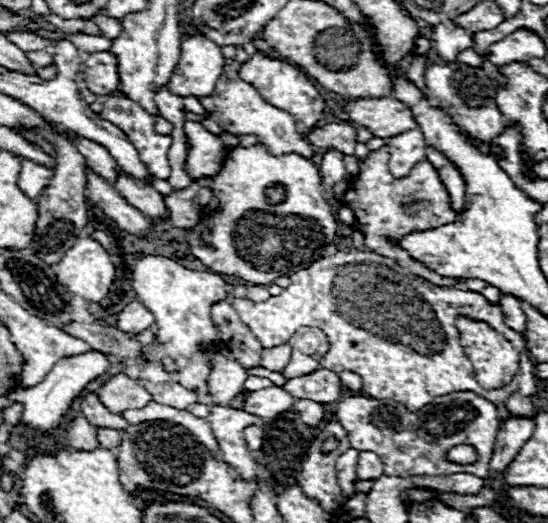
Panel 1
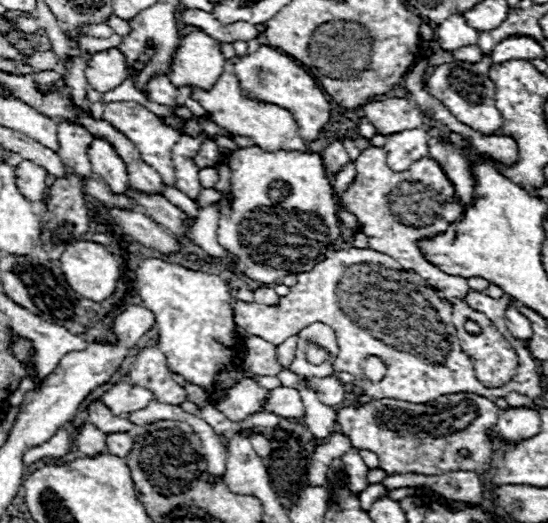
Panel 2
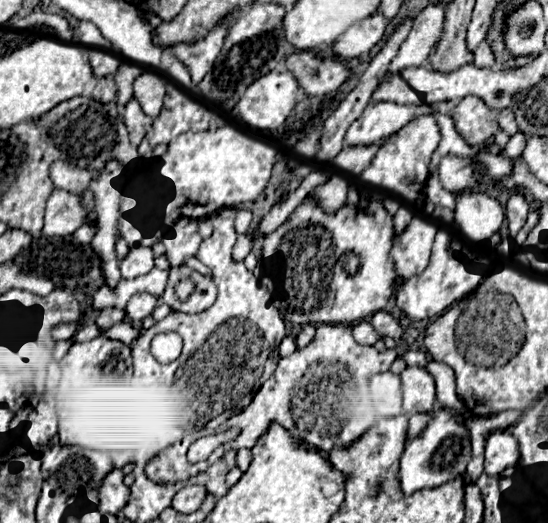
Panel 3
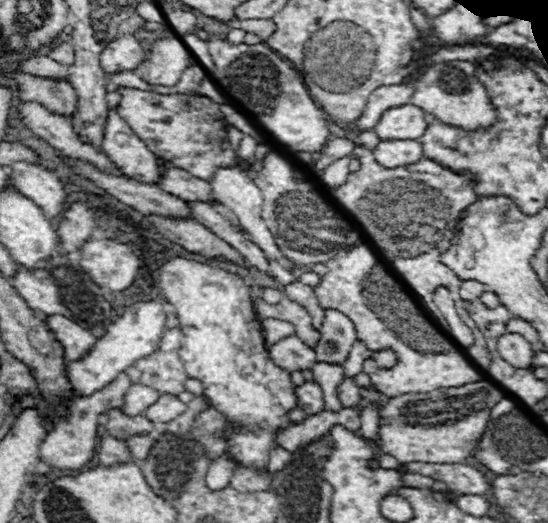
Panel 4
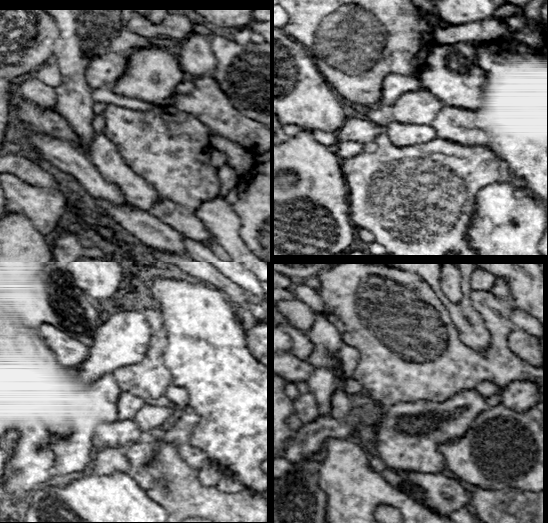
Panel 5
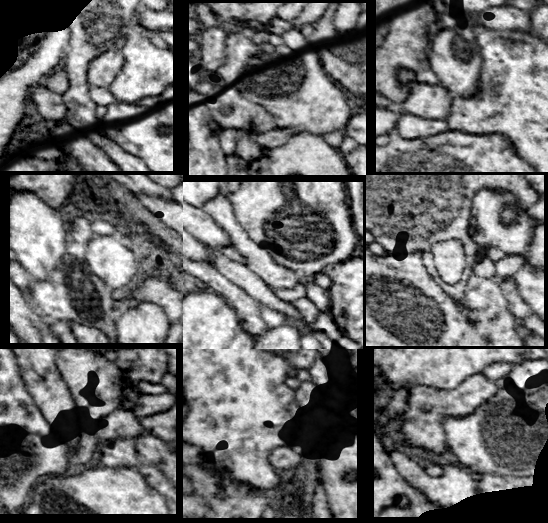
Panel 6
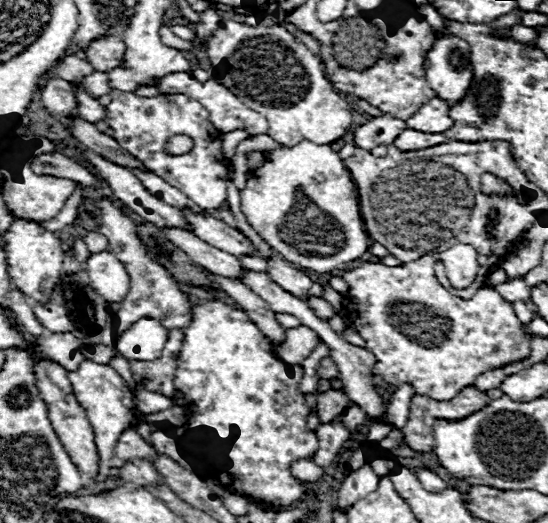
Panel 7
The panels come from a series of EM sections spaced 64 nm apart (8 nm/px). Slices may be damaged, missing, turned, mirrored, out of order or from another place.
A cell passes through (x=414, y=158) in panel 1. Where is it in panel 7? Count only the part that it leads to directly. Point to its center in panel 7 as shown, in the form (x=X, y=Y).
(x=410, y=140)

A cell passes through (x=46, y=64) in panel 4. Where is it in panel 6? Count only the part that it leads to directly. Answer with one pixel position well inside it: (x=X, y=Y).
(x=50, y=107)

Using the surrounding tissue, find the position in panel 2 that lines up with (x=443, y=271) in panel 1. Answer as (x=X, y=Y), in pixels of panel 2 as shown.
(x=443, y=271)

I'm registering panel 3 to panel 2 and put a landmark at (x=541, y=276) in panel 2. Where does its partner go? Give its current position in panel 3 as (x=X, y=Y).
(x=245, y=521)

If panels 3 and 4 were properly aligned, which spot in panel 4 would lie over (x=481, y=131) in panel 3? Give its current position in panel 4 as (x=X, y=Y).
(x=130, y=50)

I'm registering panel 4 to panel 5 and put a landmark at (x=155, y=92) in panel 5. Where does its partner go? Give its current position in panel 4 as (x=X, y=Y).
(x=169, y=75)

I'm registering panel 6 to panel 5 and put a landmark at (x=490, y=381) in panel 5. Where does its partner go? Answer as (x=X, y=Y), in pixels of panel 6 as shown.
(x=501, y=366)

